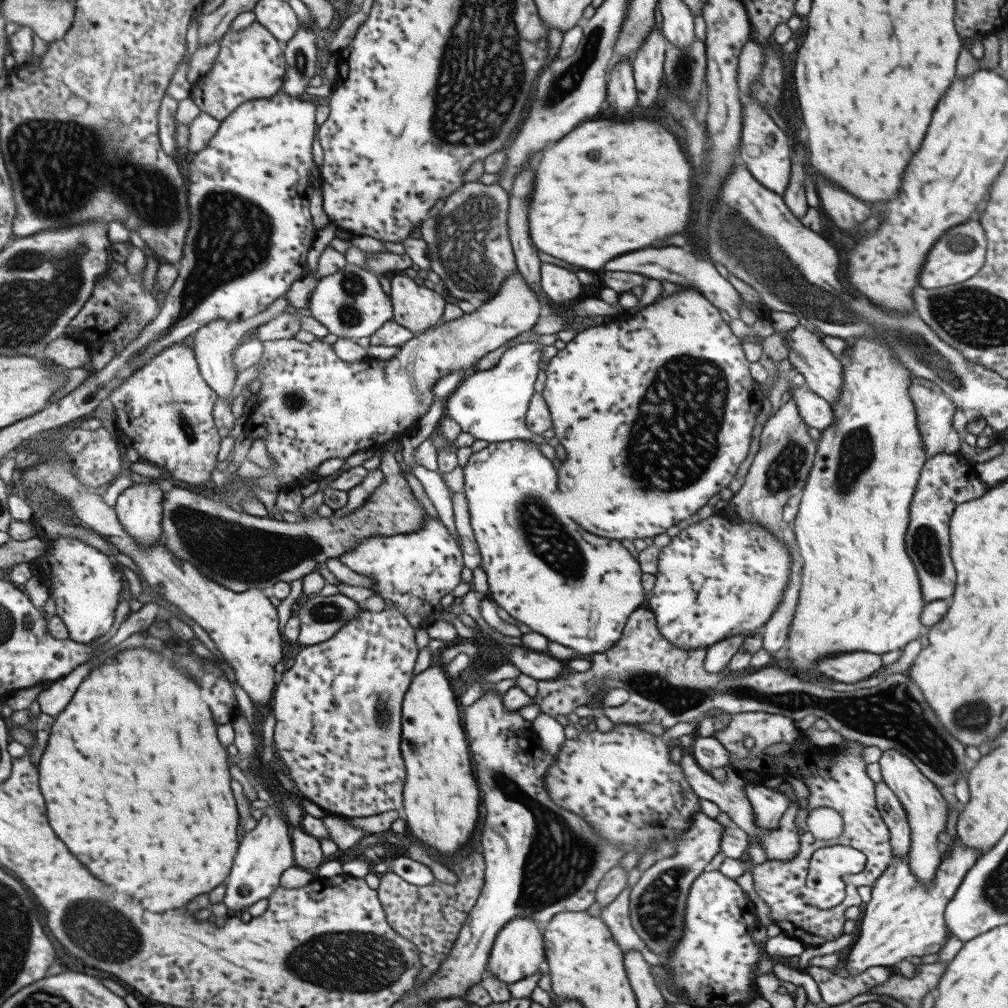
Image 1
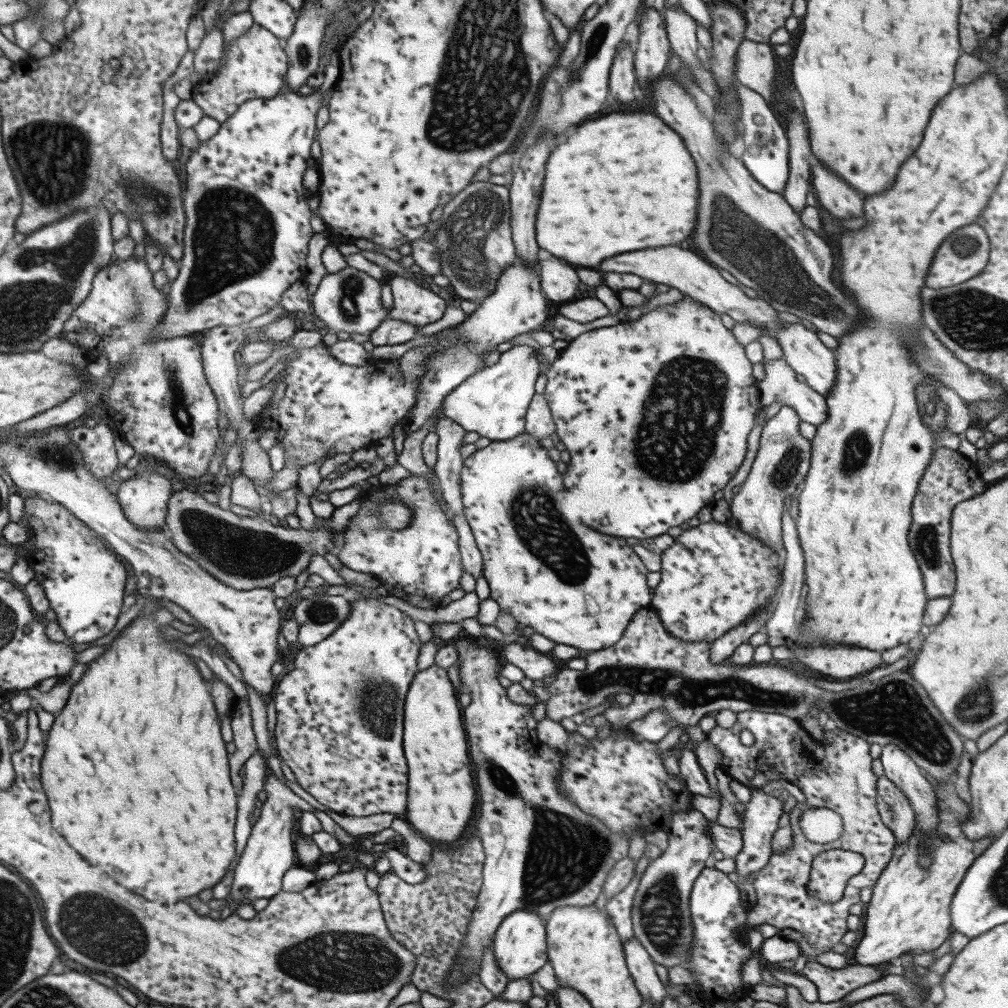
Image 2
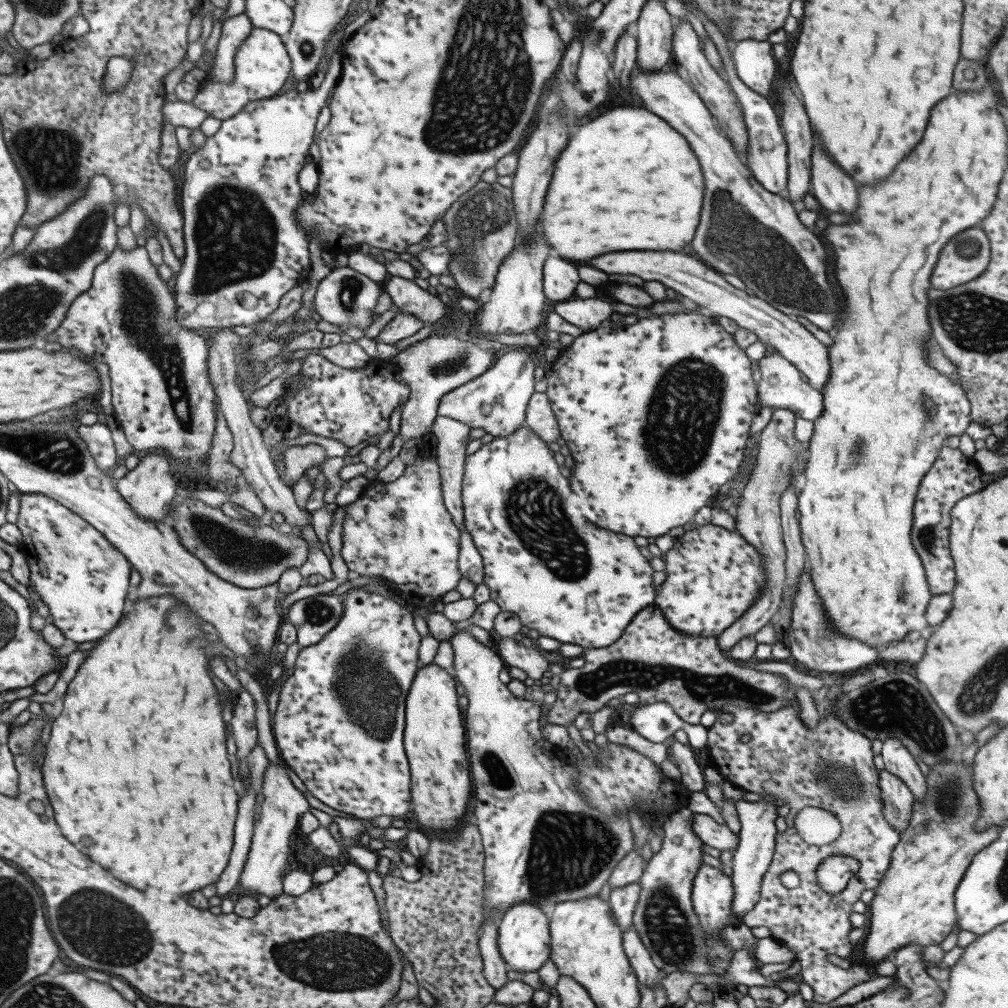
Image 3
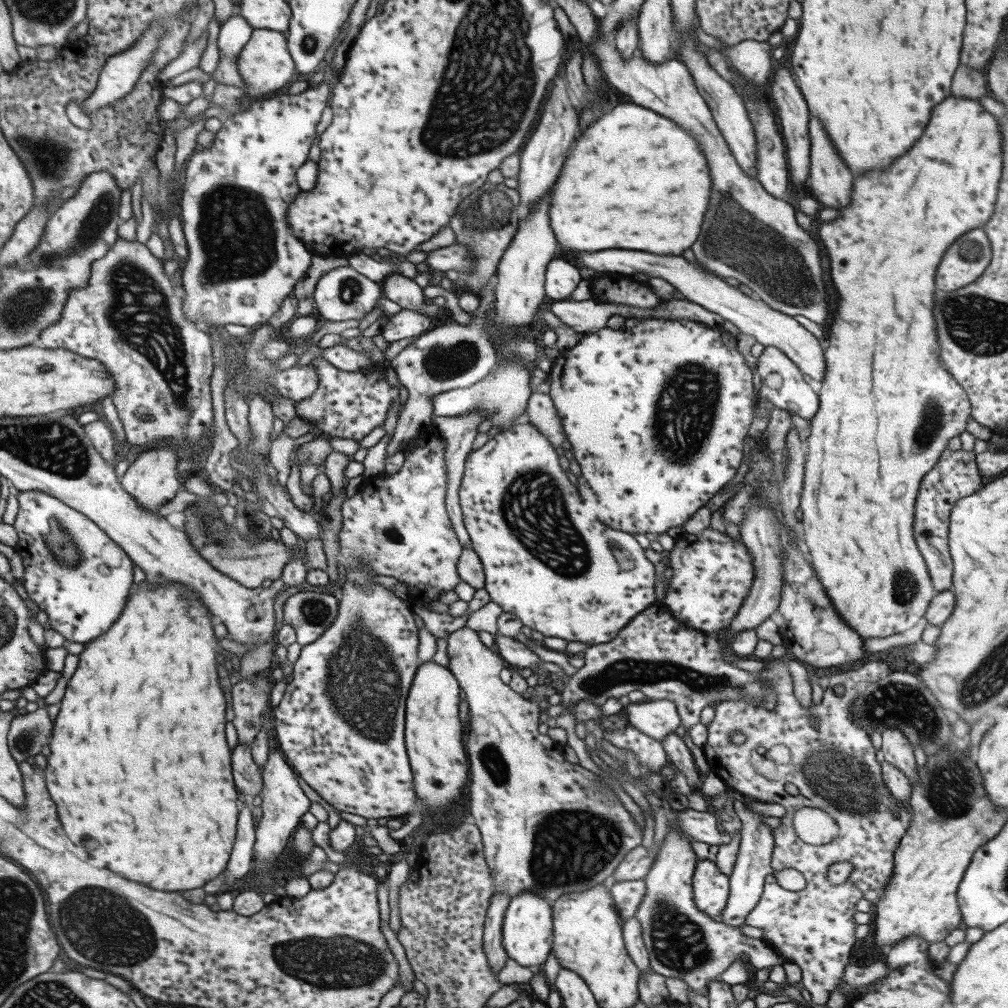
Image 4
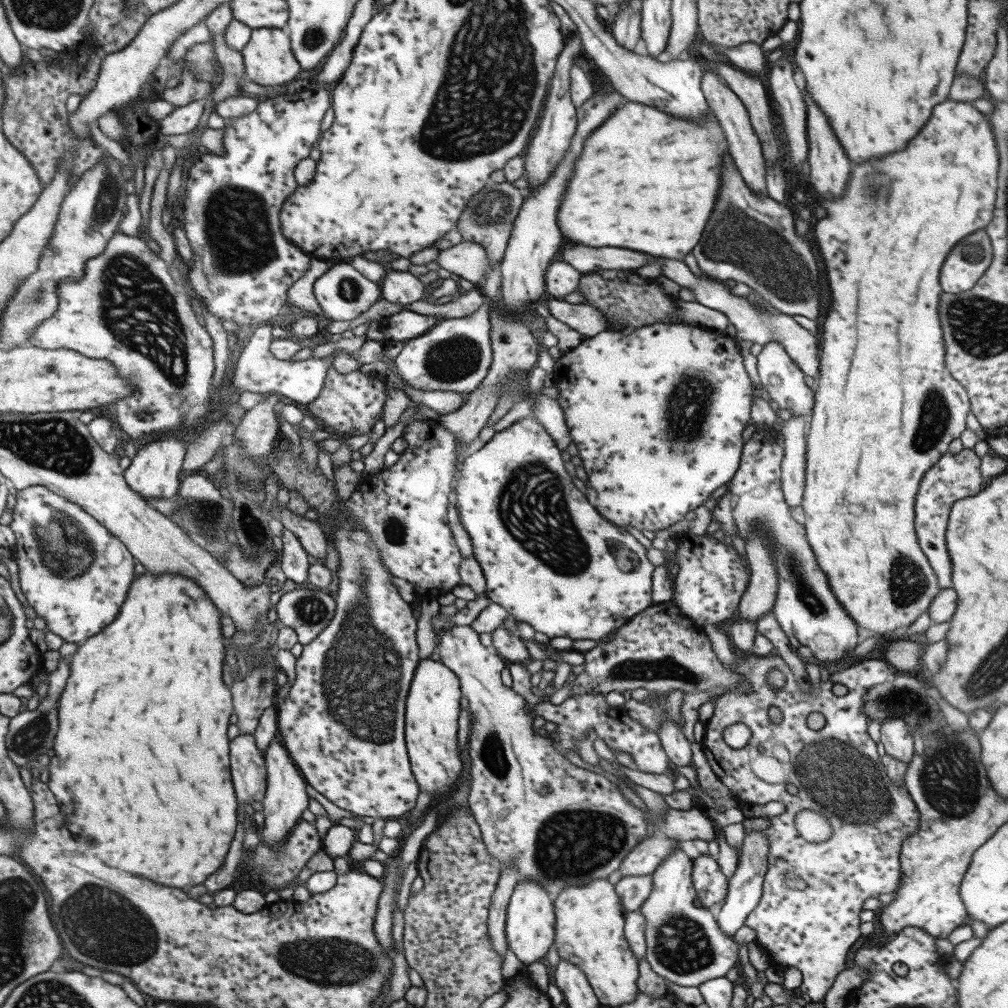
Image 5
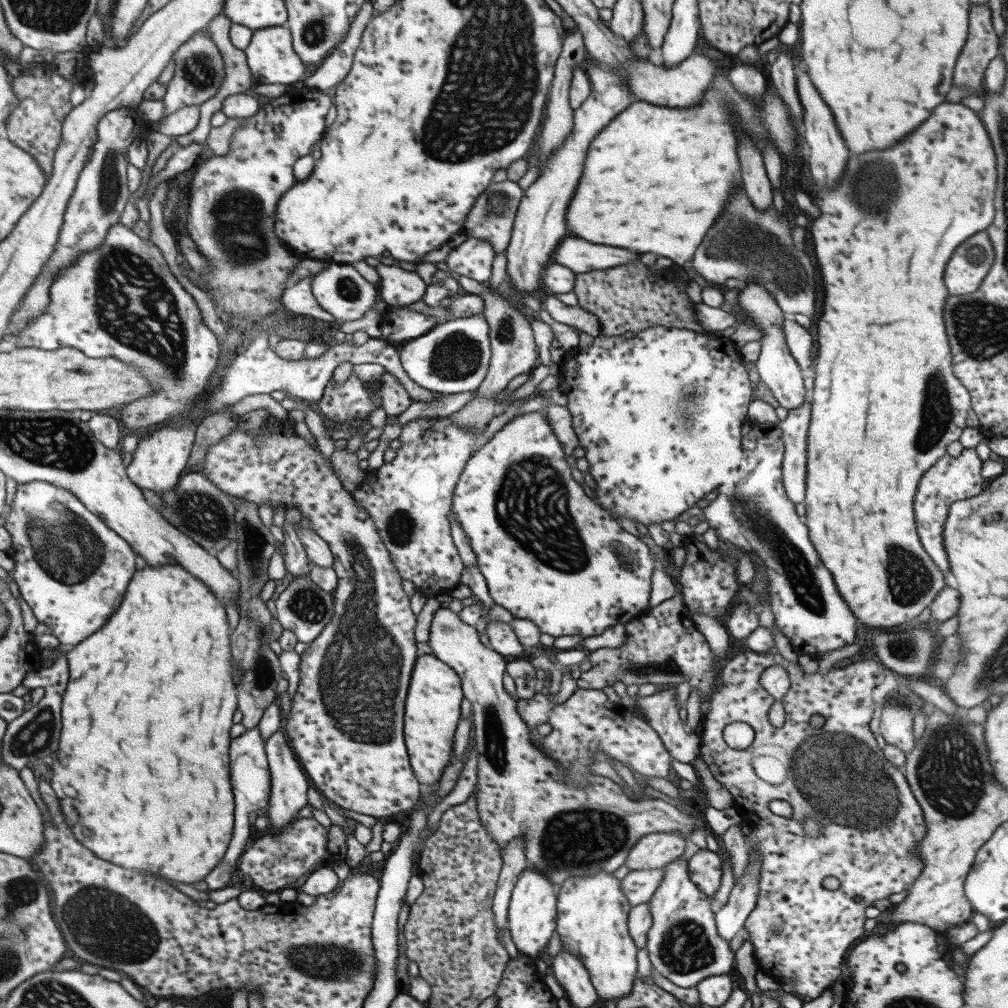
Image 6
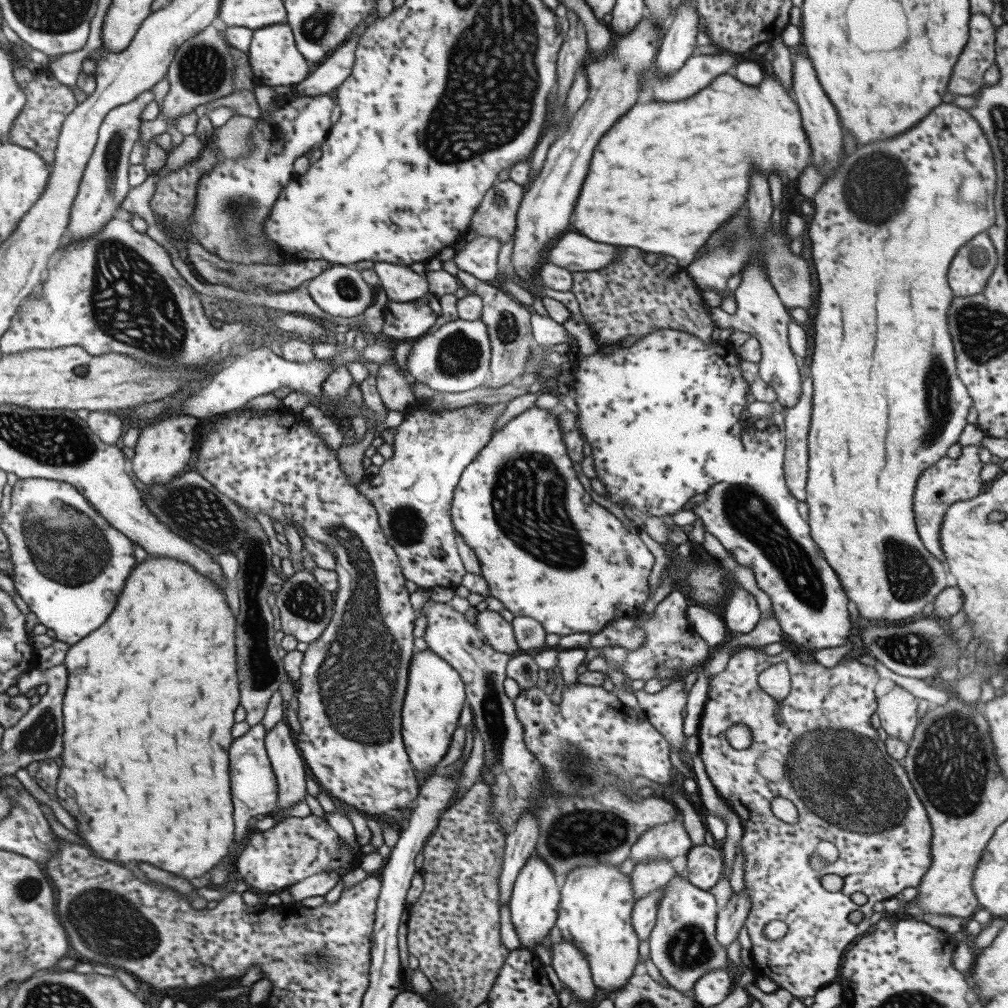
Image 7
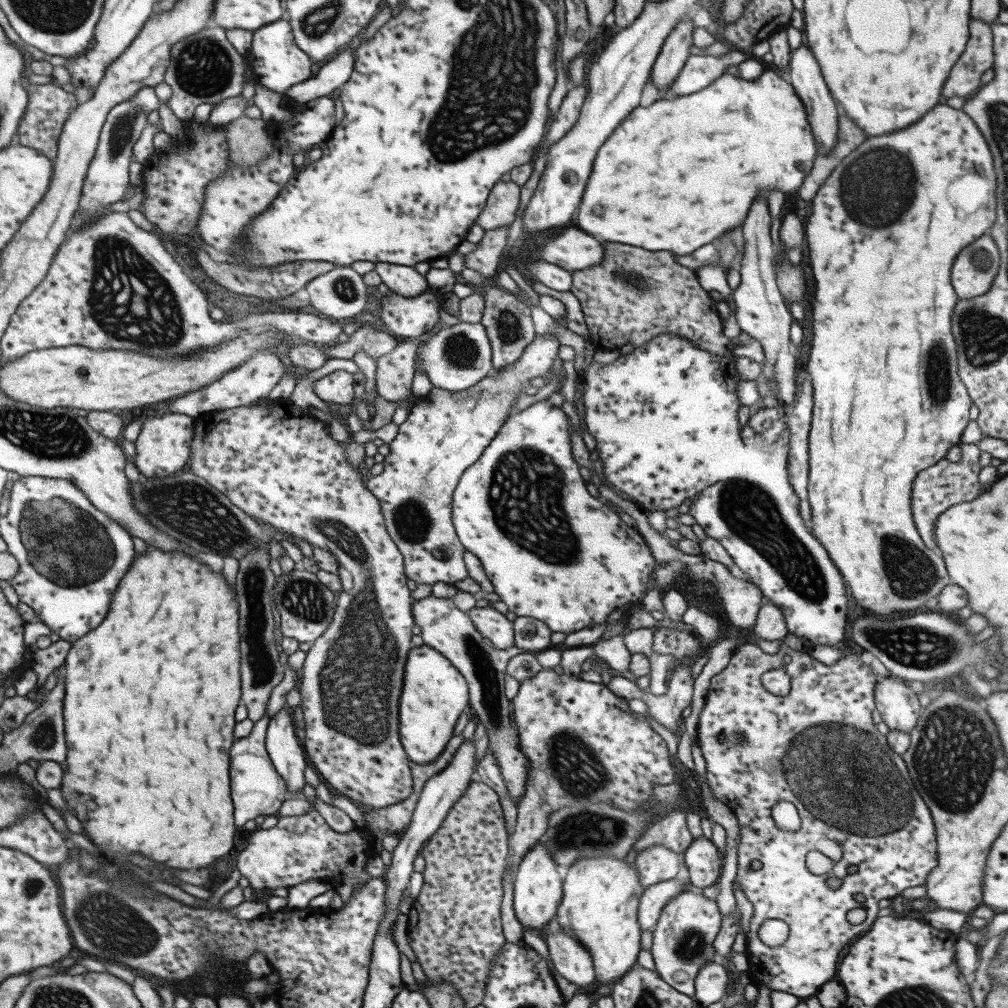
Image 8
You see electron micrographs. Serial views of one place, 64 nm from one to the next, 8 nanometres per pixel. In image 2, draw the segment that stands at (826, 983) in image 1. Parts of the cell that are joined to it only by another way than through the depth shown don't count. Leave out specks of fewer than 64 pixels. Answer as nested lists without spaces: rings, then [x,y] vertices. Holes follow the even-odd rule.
[[[752,710],[735,713],[735,722],[729,728],[721,728],[715,725],[707,734],[707,741],[714,744],[721,753],[721,763],[718,769],[722,770],[730,779],[736,780],[739,784],[743,784],[748,788],[760,789],[765,784],[773,782],[773,780],[785,780],[797,786],[803,794],[805,800],[802,803],[795,803],[794,807],[788,812],[788,821],[791,831],[791,844],[780,853],[773,853],[767,864],[756,874],[753,879],[756,903],[746,912],[746,923],[748,926],[771,924],[776,928],[776,935],[785,941],[795,942],[801,955],[805,956],[805,966],[799,973],[809,982],[815,985],[817,990],[817,1001],[823,1004],[827,1002],[839,1002],[851,990],[859,988],[864,984],[877,982],[879,978],[883,978],[885,971],[880,970],[851,970],[844,968],[840,970],[832,970],[825,968],[821,964],[815,962],[815,957],[824,952],[834,952],[843,955],[847,947],[841,944],[841,937],[847,932],[845,919],[849,912],[851,904],[860,903],[859,890],[861,888],[873,888],[881,871],[886,867],[891,855],[893,854],[894,844],[896,840],[893,832],[881,822],[876,807],[876,777],[871,771],[871,757],[869,757],[869,743],[865,740],[851,736],[843,730],[837,728],[821,728],[825,740],[815,741],[801,725],[798,719],[786,717],[779,713],[765,713]],[[748,730],[755,741],[750,746],[745,746],[740,741],[740,732]],[[806,808],[828,808],[836,812],[842,820],[842,833],[830,843],[817,844],[811,842],[804,837],[798,825],[799,816]],[[832,848],[840,848],[841,850],[850,850],[856,852],[863,857],[864,863],[862,870],[847,879],[843,894],[837,902],[824,903],[818,898],[812,897],[807,888],[809,880],[811,861],[820,852],[831,850]]]

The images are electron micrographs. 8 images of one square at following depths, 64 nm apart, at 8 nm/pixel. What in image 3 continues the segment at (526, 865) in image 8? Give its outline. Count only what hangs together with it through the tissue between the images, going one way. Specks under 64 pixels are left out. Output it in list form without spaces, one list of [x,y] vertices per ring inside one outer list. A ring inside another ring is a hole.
[[[529,901],[509,905],[497,925],[497,950],[507,964],[507,970],[535,974],[549,959],[549,917],[538,904]]]

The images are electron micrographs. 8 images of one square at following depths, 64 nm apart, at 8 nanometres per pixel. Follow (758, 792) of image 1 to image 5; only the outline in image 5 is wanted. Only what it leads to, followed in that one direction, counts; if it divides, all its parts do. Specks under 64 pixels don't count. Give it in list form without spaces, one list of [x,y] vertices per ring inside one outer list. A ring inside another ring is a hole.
[[[749,831],[744,834],[742,840],[741,854],[734,873],[728,880],[725,901],[715,916],[716,923],[720,926],[721,932],[733,937],[735,932],[744,925],[746,916],[755,908],[762,895],[763,875],[767,870],[767,849],[768,842],[762,831]]]

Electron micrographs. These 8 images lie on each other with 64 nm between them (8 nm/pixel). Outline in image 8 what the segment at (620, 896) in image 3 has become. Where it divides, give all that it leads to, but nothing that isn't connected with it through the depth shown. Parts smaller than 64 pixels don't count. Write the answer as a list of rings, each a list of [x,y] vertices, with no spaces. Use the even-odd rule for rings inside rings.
[[[653,845],[636,854],[634,865],[642,887],[673,878],[679,872],[677,853],[661,845]]]

